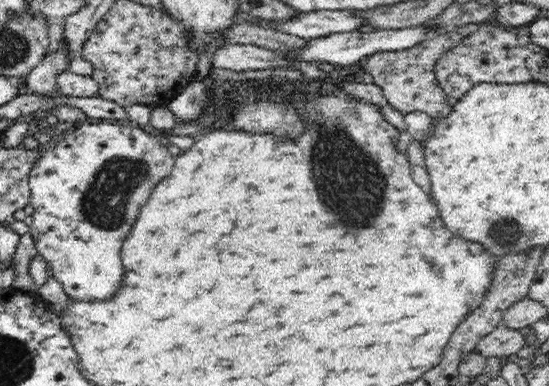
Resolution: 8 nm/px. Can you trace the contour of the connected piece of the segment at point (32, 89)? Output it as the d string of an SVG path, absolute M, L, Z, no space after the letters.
M59 48L52 55L47 55L37 67L25 76L24 94L33 97L52 97L57 92L56 75L63 69L67 69L67 65L62 59L62 51Z

